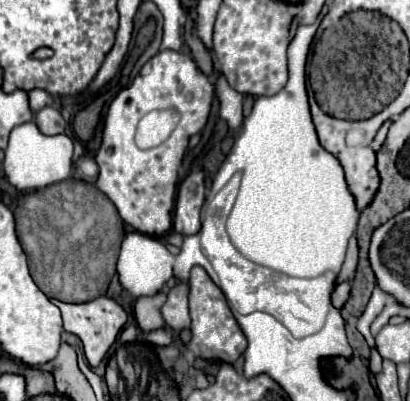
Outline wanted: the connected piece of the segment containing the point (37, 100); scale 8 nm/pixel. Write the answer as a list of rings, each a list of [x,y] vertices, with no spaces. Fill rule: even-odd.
[[[32,90],[32,92],[28,92],[28,102],[30,102],[30,110],[36,114],[40,108],[51,105],[54,98],[50,94],[46,94],[44,90]]]

